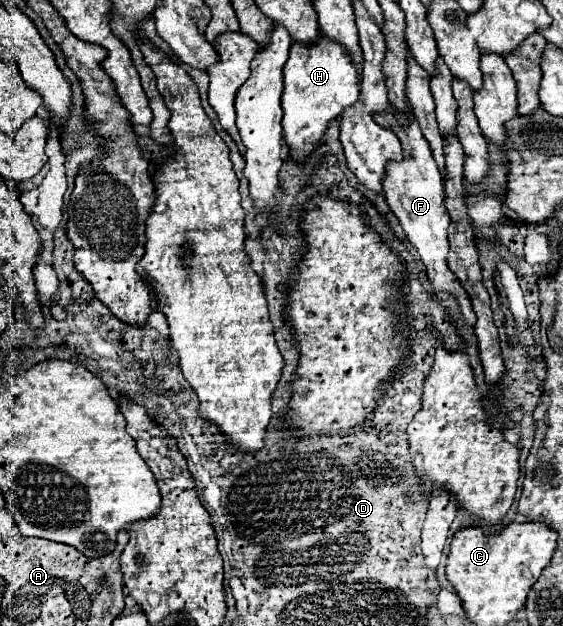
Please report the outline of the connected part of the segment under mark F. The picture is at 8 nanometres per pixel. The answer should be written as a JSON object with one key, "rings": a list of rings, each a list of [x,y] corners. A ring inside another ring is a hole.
{"rings":[[[389,106],[387,110],[375,114],[375,122],[393,130],[395,136],[403,144],[403,162],[387,164],[387,176],[383,176],[385,200],[389,204],[389,208],[393,210],[393,214],[397,216],[397,220],[401,222],[409,242],[419,252],[421,262],[427,268],[427,276],[429,276],[431,284],[441,288],[441,290],[451,292],[457,298],[467,324],[473,326],[477,322],[477,316],[471,308],[471,300],[469,300],[465,288],[461,286],[461,282],[457,280],[457,276],[447,266],[447,252],[449,252],[447,228],[449,228],[451,220],[449,220],[445,204],[443,204],[443,186],[441,186],[443,178],[441,178],[441,172],[439,172],[435,160],[431,156],[431,148],[429,148],[427,140],[423,140],[423,134],[419,132],[419,124],[413,116],[407,120],[407,124],[399,124],[395,108]]]}

